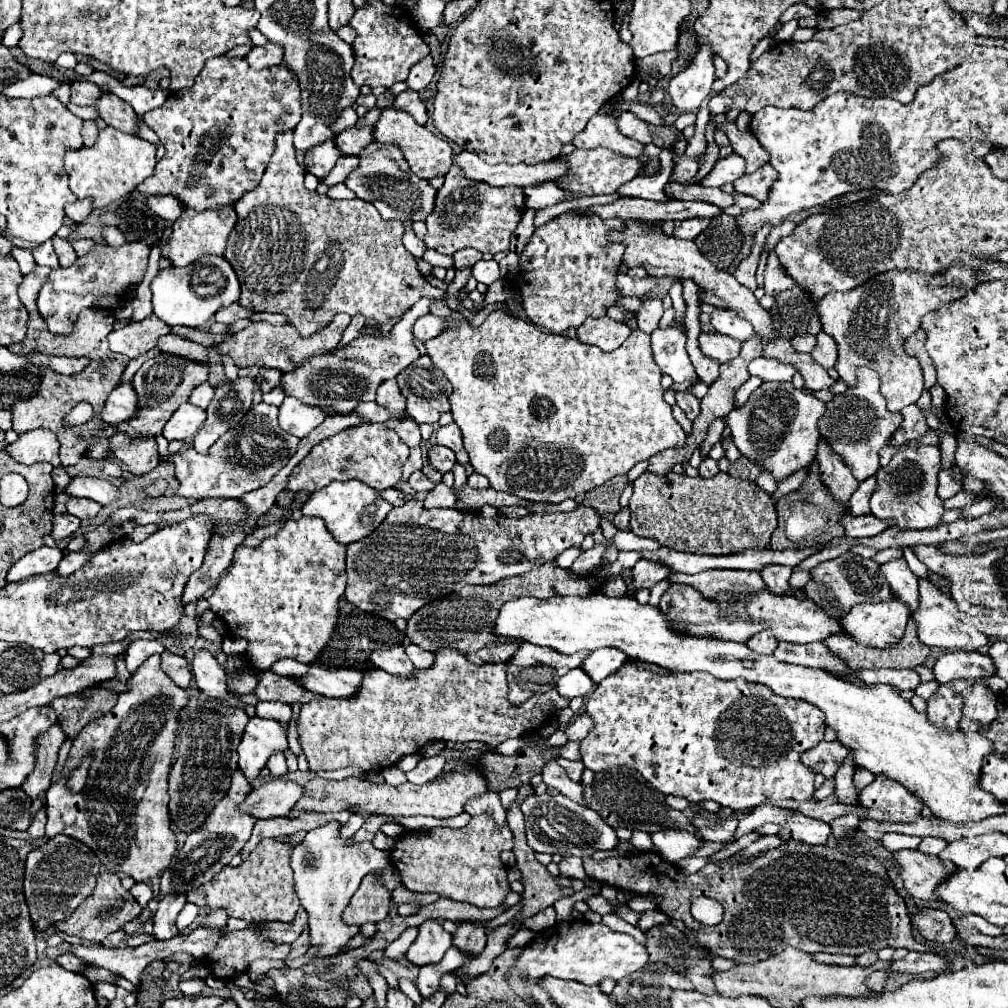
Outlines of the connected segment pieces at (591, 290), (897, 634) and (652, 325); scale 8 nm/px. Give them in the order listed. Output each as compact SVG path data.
M562 213L534 231L520 255L520 273L512 281L520 291L524 313L536 327L562 335L568 329L578 329L588 317L604 317L608 307L618 303L616 277L626 247L608 241L612 227L622 229L624 221L612 225L600 217Z
M894 597L888 603L856 605L840 621L842 633L850 635L856 643L872 649L888 649L904 637L908 617L906 605Z
M644 297L644 299L642 299L642 307L640 307L640 311L636 313L638 329L650 335L650 333L658 327L658 321L660 321L662 313L664 313L662 301L656 301L656 299L652 299L652 297Z

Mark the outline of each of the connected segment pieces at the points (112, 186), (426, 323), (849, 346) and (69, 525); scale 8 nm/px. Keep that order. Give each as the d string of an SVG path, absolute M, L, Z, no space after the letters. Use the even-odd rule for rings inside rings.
M106 127L98 133L92 147L66 153L66 173L70 177L70 189L78 199L90 197L92 209L104 209L110 203L132 193L144 179L154 175L156 147L136 135L122 133L114 127Z
M424 315L420 317L416 323L414 323L414 337L418 341L428 341L432 337L438 337L438 333L442 333L442 329L446 327L446 321L442 317L436 317L436 315Z
M956 261L954 265L950 265L950 269L946 269L946 273L936 273L934 277L924 277L924 273L914 273L914 269L898 269L878 273L868 283L862 283L860 287L850 289L846 293L828 293L824 299L818 301L818 313L824 331L832 335L838 343L840 357L836 371L840 379L848 387L854 387L856 369L870 367L882 379L880 391L886 399L888 411L902 411L906 405L916 403L924 389L924 379L920 363L904 353L904 339L920 327L922 315L946 303L944 295L954 295L954 301L962 299L978 283L982 283L980 275L972 269L966 269L962 261ZM964 279L970 279L970 283L964 283Z
M56 515L54 517L54 531L52 531L52 537L56 541L64 539L64 537L70 537L74 531L78 531L80 527L80 521L74 517L74 515Z

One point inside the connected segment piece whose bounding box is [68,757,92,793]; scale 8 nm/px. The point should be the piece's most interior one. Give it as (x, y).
(76, 782)

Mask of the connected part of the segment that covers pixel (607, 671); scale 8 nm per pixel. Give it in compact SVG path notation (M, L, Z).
M596 649L586 657L586 661L582 661L580 669L598 685L604 677L618 671L620 665L624 665L626 661L626 655L618 649Z

